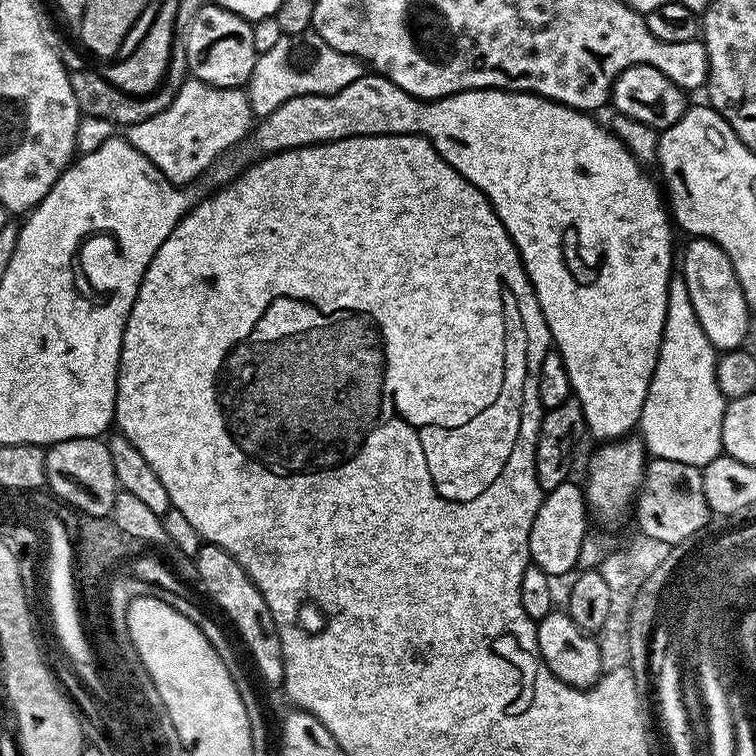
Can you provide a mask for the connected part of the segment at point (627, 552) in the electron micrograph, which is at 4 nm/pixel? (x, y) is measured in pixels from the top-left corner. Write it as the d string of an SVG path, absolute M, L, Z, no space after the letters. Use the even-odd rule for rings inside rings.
M641 534L635 535L635 537L628 547L619 547L605 556L598 567L610 593L610 612L606 614L604 623L596 633L604 672L613 672L616 669L627 667L630 652L630 609L634 604L634 598L637 597L642 582L654 574L654 570L662 562L671 559L672 556L672 553L670 553L672 552L671 545Z

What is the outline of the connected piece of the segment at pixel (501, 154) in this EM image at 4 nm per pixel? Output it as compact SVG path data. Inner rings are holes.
M365 74L365 75L362 75L362 76L359 76L359 78L357 78L357 80L355 80L355 81L354 81L354 82L350 82L350 86L346 86L346 87L345 87L345 88L343 88L343 89L342 89L342 90L338 90L338 91L337 91L337 92L335 92L335 93L334 93L334 94L333 94L333 96L323 96L323 95L322 95L322 94L306 94L306 95L305 95L305 96L295 96L295 97L294 97L294 98L290 98L290 99L289 99L289 100L287 100L287 101L286 101L286 102L282 102L282 106L278 106L278 110L274 110L274 111L273 111L273 112L272 112L272 113L271 113L271 114L270 114L270 115L268 115L268 116L265 116L265 117L263 117L263 119L261 119L261 120L260 120L260 121L259 121L259 123L257 123L257 124L256 124L256 125L255 125L255 127L253 127L253 129L252 129L252 131L251 131L251 132L249 132L249 133L248 133L248 135L247 135L247 137L246 137L246 139L245 139L245 140L244 140L244 141L243 141L243 142L241 142L241 143L239 143L239 144L237 144L237 145L236 145L236 147L234 147L234 148L230 148L230 149L228 149L228 151L227 151L227 152L225 152L225 153L224 153L224 155L223 155L223 156L221 156L221 157L220 157L220 159L219 159L219 160L217 160L217 161L216 161L216 163L215 163L215 165L214 165L214 167L213 167L213 168L212 168L212 169L211 169L211 172L210 172L210 177L211 177L211 176L212 176L212 180L213 180L213 182L214 182L214 183L213 183L213 185L216 185L216 186L223 186L223 185L225 185L225 184L231 184L231 183L232 183L232 181L233 181L233 180L235 180L235 179L236 179L236 177L237 177L237 176L239 176L239 175L240 175L240 173L241 173L241 172L243 172L243 171L244 171L244 169L245 169L245 168L247 168L247 167L248 167L248 165L249 165L249 164L251 164L251 163L253 163L253 161L255 161L255 160L256 160L256 159L257 159L257 158L263 158L263 157L266 157L266 156L273 156L273 155L274 155L274 154L275 154L275 153L276 153L276 152L285 152L285 150L287 150L287 148L304 148L304 147L306 147L306 145L308 145L308 144L329 144L329 143L330 143L330 142L334 142L334 141L335 141L335 140L341 140L341 139L342 139L342 138L350 138L350 137L351 137L351 136L425 136L425 137L426 137L426 138L427 138L427 139L428 139L428 140L429 140L429 142L431 142L431 144L432 144L432 145L433 145L433 146L434 146L434 150L438 150L438 154L442 154L442 158L443 158L443 159L444 159L444 160L445 160L445 161L446 161L446 162L450 162L450 163L451 163L451 164L452 164L452 165L453 165L453 166L454 166L454 170L458 170L458 174L462 174L462 178L466 178L466 179L467 179L467 180L468 180L468 181L470 181L470 183L471 183L471 184L473 184L473 185L474 185L474 186L478 186L478 190L482 190L482 194L483 194L483 195L484 195L484 197L486 197L486 198L487 198L487 200L488 200L488 202L489 202L489 204L491 204L491 206L492 206L492 208L493 208L493 209L494 209L494 210L495 210L495 211L496 211L496 213L497 213L497 214L498 214L498 218L499 218L499 219L500 219L500 221L501 221L501 222L502 222L502 223L503 223L503 224L504 224L504 228L505 228L505 229L506 229L506 231L508 231L508 233L509 233L509 234L510 234L510 238L511 238L511 239L512 239L512 240L513 240L513 242L515 242L515 243L516 243L516 249L517 249L517 250L519 250L519 252L520 252L520 260L521 260L521 261L522 261L522 263L523 263L523 264L524 264L524 269L526 269L526 271L527 271L527 272L528 272L528 277L529 277L529 278L530 278L530 282L531 282L531 283L532 283L532 288L533 288L533 290L534 290L534 291L536 291L536 297L537 297L537 298L538 298L538 302L539 302L539 303L540 303L540 305L541 305L541 306L542 306L542 314L543 314L543 315L544 315L544 317L545 317L545 318L546 318L546 322L547 322L547 323L548 323L548 330L549 330L549 332L551 332L551 333L552 333L552 344L553 344L553 345L554 345L554 348L555 348L555 351L558 351L558 352L560 352L560 353L561 353L561 354L562 354L562 362L566 362L566 374L570 374L570 382L571 382L571 383L572 383L572 396L573 396L573 397L574 397L574 399L576 399L576 400L577 400L577 402L579 402L579 403L580 403L580 405L581 405L581 406L582 406L582 414L583 414L583 415L584 415L584 423L585 423L585 425L586 425L586 432L587 432L587 435L588 435L588 436L589 436L589 437L591 437L591 436L593 436L593 438L594 438L594 439L596 439L596 442L607 442L607 441L610 441L610 440L618 440L618 439L621 439L621 438L624 438L624 437L627 437L627 436L628 436L628 435L629 435L629 433L631 433L631 432L628 432L628 431L630 431L630 430L631 430L631 428L632 428L632 431L633 431L633 429L635 429L635 428L636 428L636 427L637 427L637 425L639 425L639 422L640 422L640 415L641 415L641 414L642 414L642 406L643 406L643 405L644 405L644 403L645 403L645 402L646 402L646 394L647 394L647 393L648 393L648 387L649 387L649 386L650 386L650 378L651 378L651 377L652 377L652 375L653 375L653 374L654 374L654 366L655 366L655 365L656 365L656 359L657 359L657 358L658 358L658 350L659 350L659 349L660 349L660 343L661 343L661 342L662 342L662 330L663 330L663 329L664 329L664 323L665 323L665 322L666 322L666 298L667 298L667 297L668 297L668 284L669 284L669 283L670 283L670 281L671 281L671 280L672 280L672 277L673 277L673 275L674 275L674 269L672 269L672 232L673 232L673 233L674 233L674 224L673 224L673 221L672 221L672 220L671 220L671 219L670 219L670 212L669 212L669 209L668 209L668 208L667 208L667 207L666 207L666 200L665 200L665 197L664 197L664 196L663 196L663 195L662 195L662 192L661 192L661 189L660 189L660 188L659 188L659 187L658 187L658 184L657 184L657 188L658 188L658 189L656 189L656 184L655 184L655 182L654 182L654 181L652 181L652 180L651 180L651 178L650 178L650 177L648 177L648 176L647 176L647 174L646 174L646 173L644 173L644 172L647 172L647 171L645 171L645 169L644 169L644 168L643 168L643 167L642 167L642 165L641 165L641 164L640 164L640 163L639 163L639 161L637 161L637 160L636 160L636 159L635 159L635 157L633 157L633 156L632 156L632 154L631 154L631 151L630 151L630 149L628 149L628 148L627 148L627 147L626 147L626 145L624 145L624 144L623 144L623 142L621 142L621 140L620 140L620 139L619 139L619 137L617 137L617 136L616 136L616 135L615 135L615 133L613 133L613 132L612 132L612 131L611 131L611 130L609 130L609 129L608 129L608 128L607 128L607 127L605 127L605 125L604 125L604 124L603 124L603 123L602 123L602 125L600 125L600 124L599 124L599 122L598 122L598 121L596 121L596 120L592 120L592 119L596 119L596 118L593 118L593 117L592 117L592 116L591 116L591 115L589 115L589 113L587 113L587 112L579 112L579 110L577 110L577 108L568 108L568 107L567 107L567 106L566 106L566 105L564 105L564 104L559 104L559 102L557 102L557 101L556 101L556 100L548 100L548 99L547 99L547 98L546 98L546 97L545 97L545 96L536 96L536 95L535 95L535 94L533 94L533 93L532 93L532 92L506 92L506 91L504 91L504 89L503 89L503 88L472 88L472 89L470 89L470 90L469 90L469 92L456 92L456 93L454 93L454 94L453 94L453 96L443 96L443 97L442 97L442 99L440 99L440 100L429 100L429 101L426 101L426 100L420 100L420 99L419 99L419 98L418 98L418 97L416 97L416 96L412 96L412 95L411 95L411 94L409 94L409 92L407 92L407 91L406 91L406 90L402 90L402 89L401 89L401 88L399 88L399 87L398 87L398 85L397 85L397 84L395 84L395 83L394 83L394 82L390 82L390 81L389 81L389 80L387 80L387 79L386 79L386 78L385 78L385 77L384 77L384 76L381 76L381 75L379 75L379 74Z

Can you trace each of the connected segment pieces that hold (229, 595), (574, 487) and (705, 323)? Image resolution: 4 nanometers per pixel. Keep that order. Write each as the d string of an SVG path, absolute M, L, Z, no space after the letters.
M205 543L194 558L194 576L200 579L205 594L228 615L229 622L236 627L236 632L240 635L241 642L248 647L261 678L268 684L283 685L284 659L276 623L270 614L270 606L266 606L266 598L262 598L258 586L254 586L246 570L242 570L239 562L226 554L226 550Z
M566 483L547 492L540 501L540 509L530 530L528 554L531 563L553 578L572 572L578 562L583 538L590 531L588 515L590 509L586 503L585 489L581 485Z
M692 238L687 242L682 275L686 290L690 290L690 302L694 302L694 314L698 314L702 330L706 330L706 338L710 338L713 348L720 352L741 347L748 336L750 309L738 282L738 274L734 274L734 266L730 258L726 258L726 250L722 250L722 246L713 240Z

